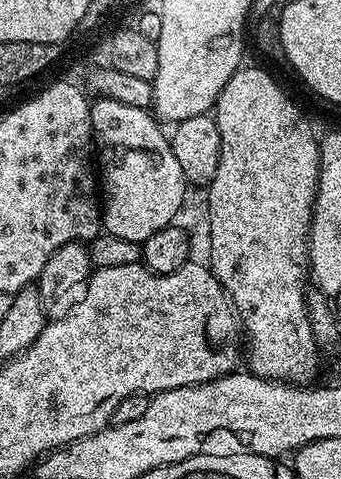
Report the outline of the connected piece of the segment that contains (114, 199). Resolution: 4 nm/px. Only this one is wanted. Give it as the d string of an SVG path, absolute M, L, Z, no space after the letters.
M97 98L90 103L91 126L95 160L99 165L99 220L104 231L115 238L127 238L127 242L144 244L151 234L170 227L177 216L177 211L187 204L187 181L179 161L169 145L166 129L155 119L152 111L139 106L127 106Z

